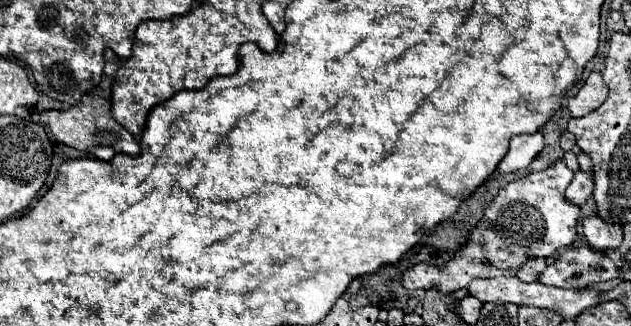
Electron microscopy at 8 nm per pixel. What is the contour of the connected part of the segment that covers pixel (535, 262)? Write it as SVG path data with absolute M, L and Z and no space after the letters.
M531 259L531 261L527 261L527 263L517 271L517 279L531 283L531 281L535 281L537 275L543 273L543 271L545 271L545 259Z

